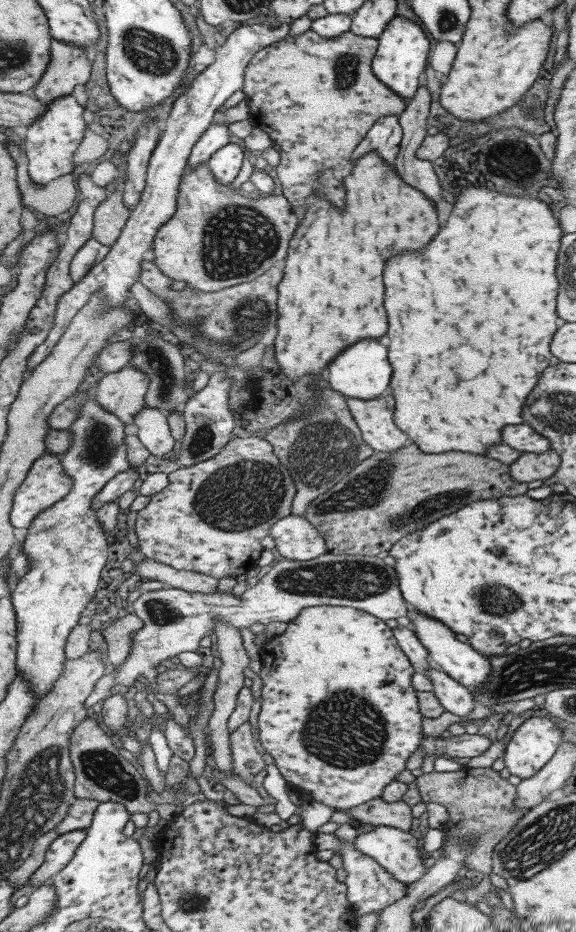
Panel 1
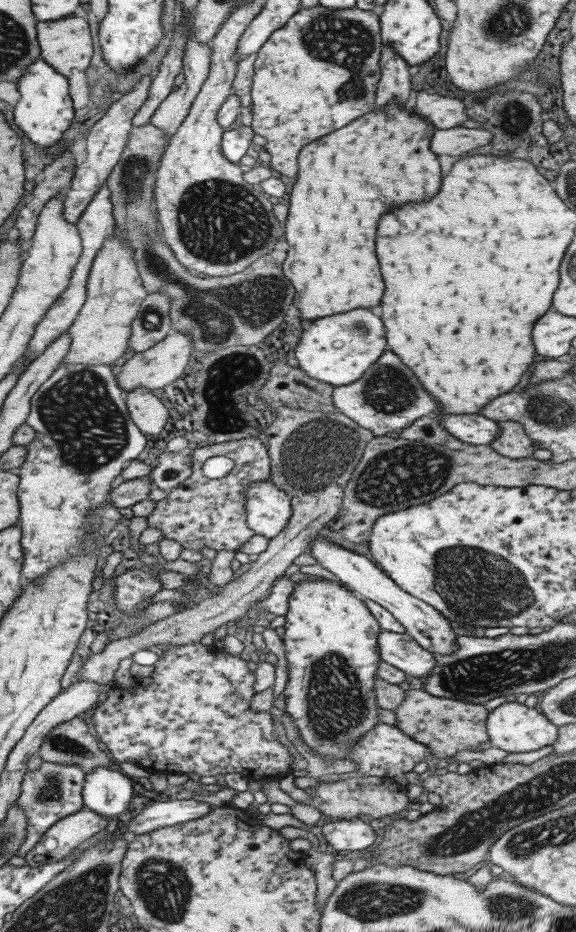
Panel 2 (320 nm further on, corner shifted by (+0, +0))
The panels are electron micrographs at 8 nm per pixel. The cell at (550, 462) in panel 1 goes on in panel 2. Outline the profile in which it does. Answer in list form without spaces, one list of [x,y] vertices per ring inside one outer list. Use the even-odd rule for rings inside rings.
[[[497,421],[498,435],[488,444],[495,452],[510,459],[531,457],[532,440],[525,434],[521,423],[515,421]]]

